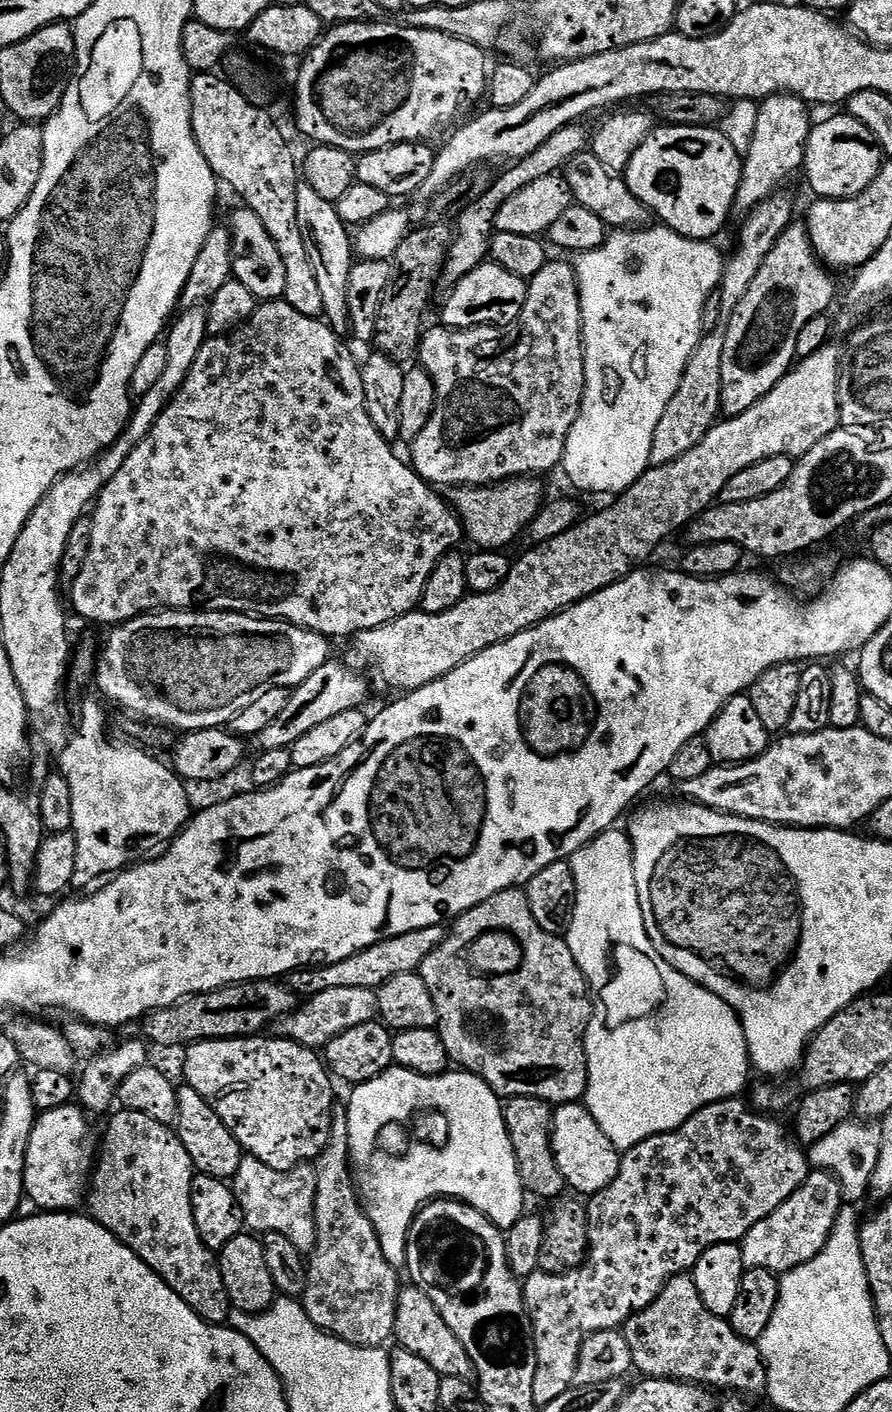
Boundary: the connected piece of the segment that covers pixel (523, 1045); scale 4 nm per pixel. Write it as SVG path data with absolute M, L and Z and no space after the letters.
M523 887L502 890L498 894L494 894L494 898L486 898L486 902L482 902L471 908L470 911L455 917L453 924L456 925L447 929L438 950L431 952L418 969L422 982L426 982L426 987L430 990L430 998L434 998L434 1006L438 1010L438 1031L442 1042L446 1042L449 1057L455 1063L457 1060L460 1063L457 1065L463 1071L475 1072L476 1075L481 1076L501 1098L529 1096L530 1098L542 1098L553 1106L583 1101L584 1092L588 1088L588 1059L584 1049L584 1039L592 1017L594 1000L590 995L588 979L582 974L574 954L570 954L567 939L554 934L546 934L546 930L542 930L542 926L538 926L534 914L530 912L528 894Z

